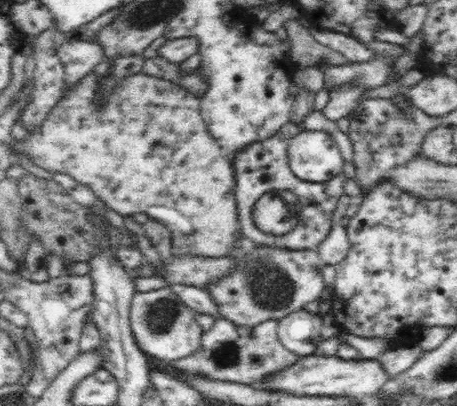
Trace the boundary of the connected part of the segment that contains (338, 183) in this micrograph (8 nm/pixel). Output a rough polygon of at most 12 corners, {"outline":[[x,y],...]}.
{"outline":[[289,140],[233,159],[239,228],[251,246],[316,250],[344,195],[341,172],[298,179]]}

